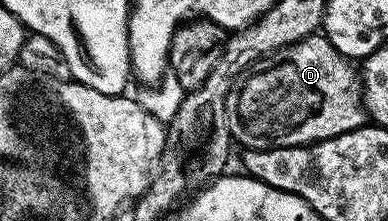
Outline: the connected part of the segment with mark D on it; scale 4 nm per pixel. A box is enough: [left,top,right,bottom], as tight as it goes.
[226,33,368,150]

